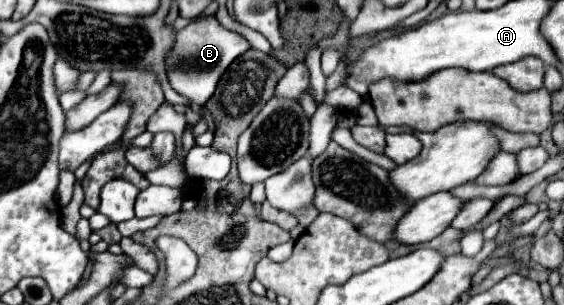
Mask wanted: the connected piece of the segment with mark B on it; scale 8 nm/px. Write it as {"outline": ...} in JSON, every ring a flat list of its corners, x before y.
{"outline":[[200,16,198,20,190,22,186,28,176,32,176,44,170,56,166,58,170,86,178,94,194,100,196,104,206,104,206,100,214,94,220,76,248,48,250,42,244,36,222,28,214,16]]}

